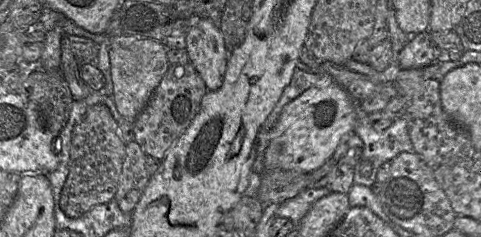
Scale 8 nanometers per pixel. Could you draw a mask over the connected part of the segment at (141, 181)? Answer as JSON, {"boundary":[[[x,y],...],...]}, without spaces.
{"boundary":[[[132,140],[126,144],[125,159],[114,200],[124,213],[132,213],[149,182],[146,169],[147,155],[140,145]]]}

